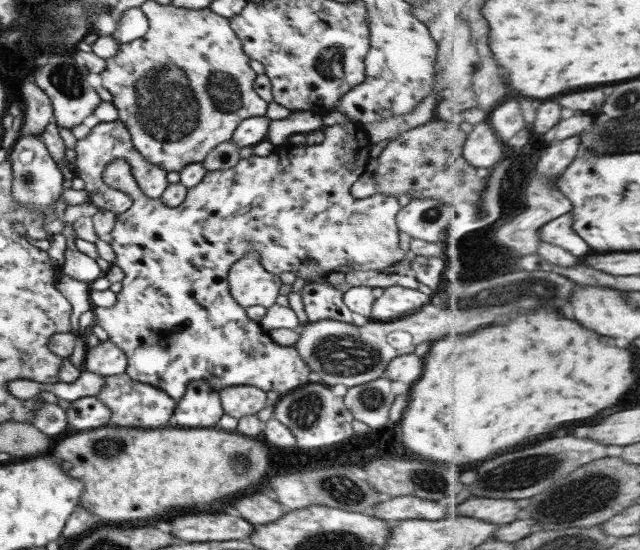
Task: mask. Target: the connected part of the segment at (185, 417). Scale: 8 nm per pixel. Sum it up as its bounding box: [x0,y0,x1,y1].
[174,382,224,427]

